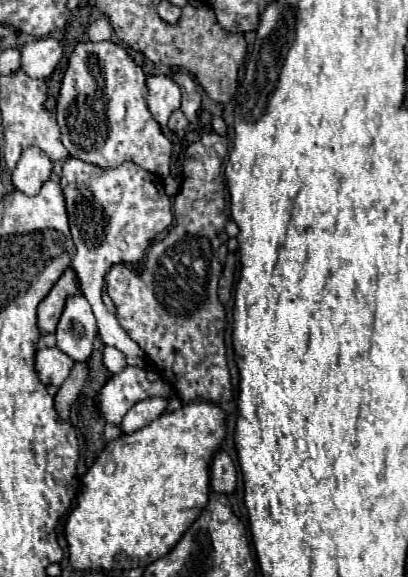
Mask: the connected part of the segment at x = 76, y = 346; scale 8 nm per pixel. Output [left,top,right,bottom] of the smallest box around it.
[56,293,98,361]

